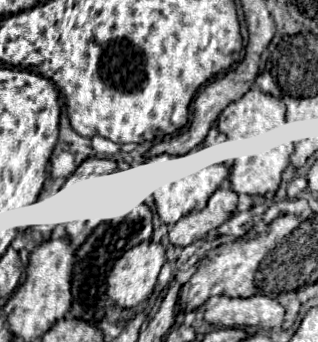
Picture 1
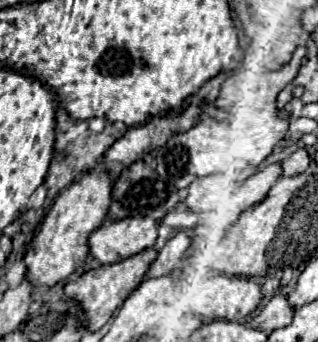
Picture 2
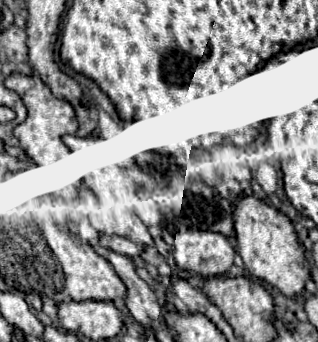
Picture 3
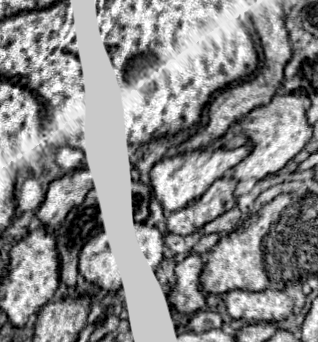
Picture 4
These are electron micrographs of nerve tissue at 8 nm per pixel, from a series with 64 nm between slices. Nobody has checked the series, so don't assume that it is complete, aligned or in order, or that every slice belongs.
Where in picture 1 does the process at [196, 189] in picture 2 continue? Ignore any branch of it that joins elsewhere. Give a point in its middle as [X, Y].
[192, 228]

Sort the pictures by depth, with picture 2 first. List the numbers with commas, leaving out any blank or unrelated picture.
2, 3, 4, 1

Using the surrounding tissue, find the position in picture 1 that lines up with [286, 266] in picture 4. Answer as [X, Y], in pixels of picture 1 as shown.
[287, 276]

